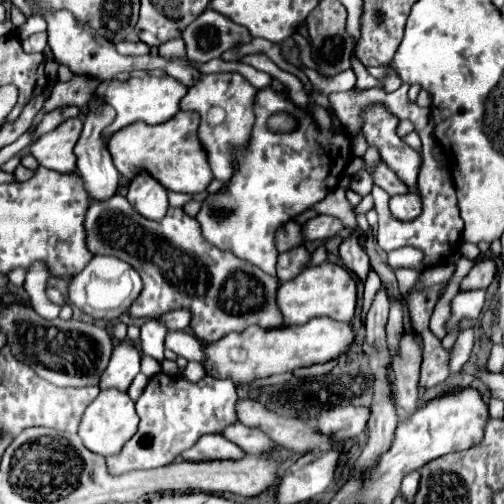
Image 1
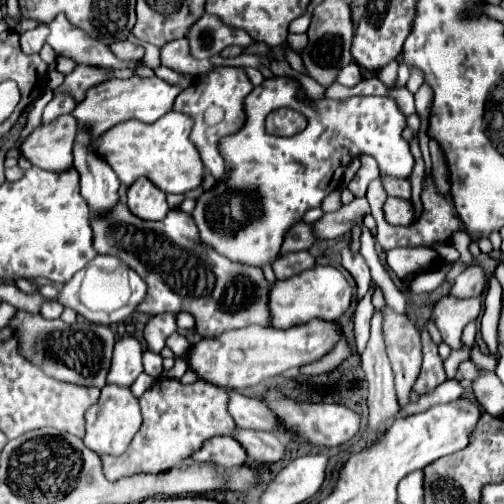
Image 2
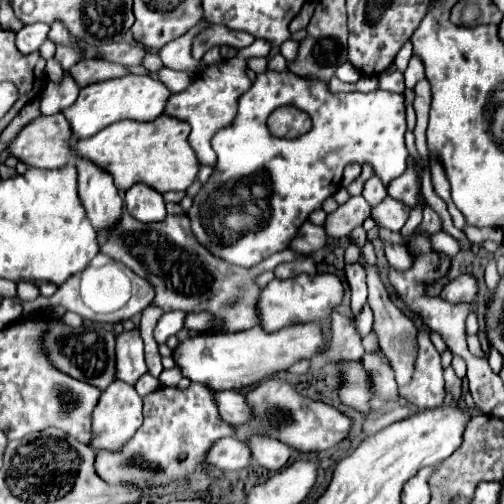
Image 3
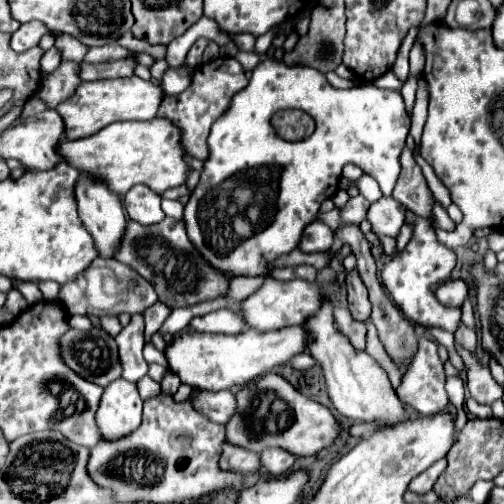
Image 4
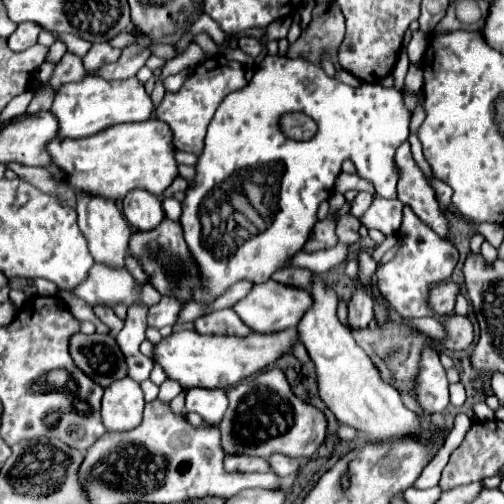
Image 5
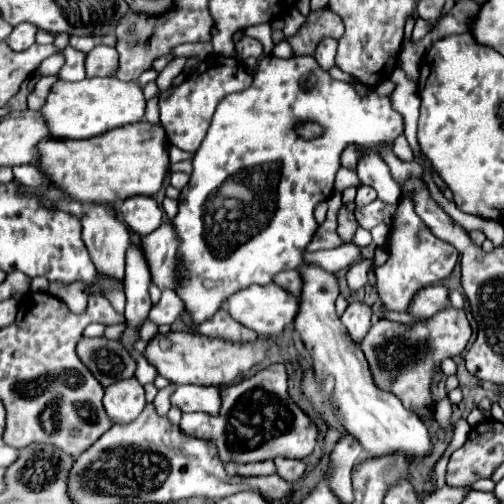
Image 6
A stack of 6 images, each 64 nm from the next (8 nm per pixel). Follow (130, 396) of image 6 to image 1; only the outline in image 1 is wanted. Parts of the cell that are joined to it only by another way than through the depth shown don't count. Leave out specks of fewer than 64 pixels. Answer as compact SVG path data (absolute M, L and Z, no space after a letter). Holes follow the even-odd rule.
M112 388L112 390L102 390L98 398L86 408L80 420L78 434L90 452L112 456L118 454L122 446L136 434L136 428L138 428L138 414L134 410L134 402L126 392L118 392Z

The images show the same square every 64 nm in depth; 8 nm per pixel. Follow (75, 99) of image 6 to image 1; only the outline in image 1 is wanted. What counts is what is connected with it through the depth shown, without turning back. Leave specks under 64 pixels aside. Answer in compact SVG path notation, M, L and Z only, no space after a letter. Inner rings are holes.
M144 76L144 78L130 78L130 80L110 80L96 88L98 94L104 96L104 100L116 110L116 120L112 126L106 128L106 136L116 134L118 130L126 128L128 124L134 124L138 120L148 124L164 124L172 116L180 112L180 100L186 96L188 88L180 84L178 80L172 80L172 76Z

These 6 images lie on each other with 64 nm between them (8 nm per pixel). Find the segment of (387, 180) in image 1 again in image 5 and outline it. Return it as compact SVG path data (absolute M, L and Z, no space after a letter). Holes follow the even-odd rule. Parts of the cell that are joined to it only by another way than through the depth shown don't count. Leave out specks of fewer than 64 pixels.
M404 142L396 150L396 164L400 168L400 180L398 180L398 200L404 202L414 210L418 218L422 218L434 232L442 238L450 238L448 218L440 210L434 190L430 188L426 176L414 162L410 154L410 142Z

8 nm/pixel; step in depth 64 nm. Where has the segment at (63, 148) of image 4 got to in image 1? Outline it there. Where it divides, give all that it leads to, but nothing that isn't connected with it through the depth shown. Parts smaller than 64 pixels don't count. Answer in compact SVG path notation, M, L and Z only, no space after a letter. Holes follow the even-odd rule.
M182 110L178 112L178 116L174 116L164 124L156 126L144 122L130 124L128 128L116 132L108 140L108 150L112 154L114 166L126 178L134 178L140 170L148 170L166 190L172 192L186 192L186 194L204 192L214 180L214 174L210 170L204 146L200 144L198 138L200 126L198 120L200 116L196 116L196 112Z

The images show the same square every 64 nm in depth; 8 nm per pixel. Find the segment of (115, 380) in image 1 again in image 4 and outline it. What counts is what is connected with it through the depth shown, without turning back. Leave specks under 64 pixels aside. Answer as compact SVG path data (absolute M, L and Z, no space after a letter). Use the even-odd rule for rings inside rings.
M134 314L130 324L122 328L116 336L120 364L122 364L122 378L128 382L138 382L148 372L148 362L142 356L144 348L144 320L142 314Z

